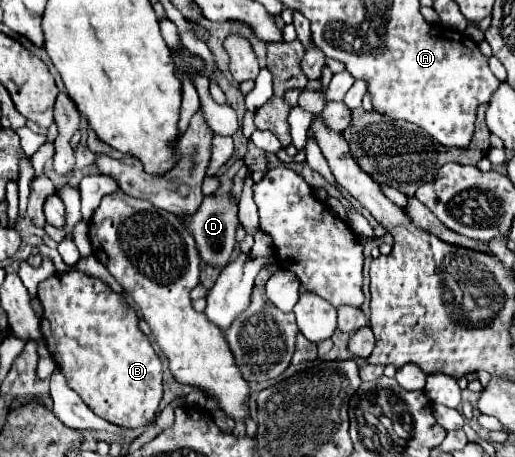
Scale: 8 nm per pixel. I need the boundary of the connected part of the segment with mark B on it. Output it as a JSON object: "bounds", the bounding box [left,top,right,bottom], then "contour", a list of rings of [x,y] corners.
{"bounds":[37,270,163,428],"contour":[[[79,270],[49,276],[39,284],[37,296],[43,306],[41,332],[45,344],[61,366],[69,388],[111,424],[123,428],[147,426],[163,396],[161,360],[149,338],[141,334],[133,306],[99,278]]]}

